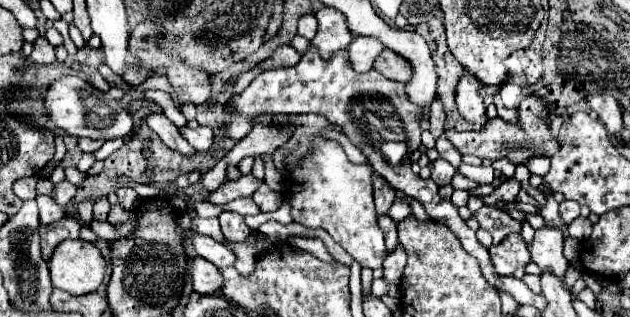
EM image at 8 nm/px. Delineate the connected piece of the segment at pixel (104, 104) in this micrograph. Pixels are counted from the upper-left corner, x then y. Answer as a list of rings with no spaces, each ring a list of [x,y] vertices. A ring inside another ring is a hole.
[[[61,77],[51,83],[47,91],[47,103],[45,103],[49,115],[57,123],[59,129],[67,131],[75,137],[91,137],[91,139],[117,139],[129,135],[133,127],[131,115],[117,105],[117,99],[113,99],[109,93],[103,93],[95,89],[91,83],[79,79],[79,77]]]

